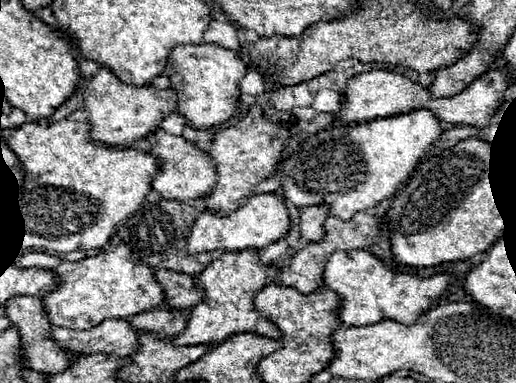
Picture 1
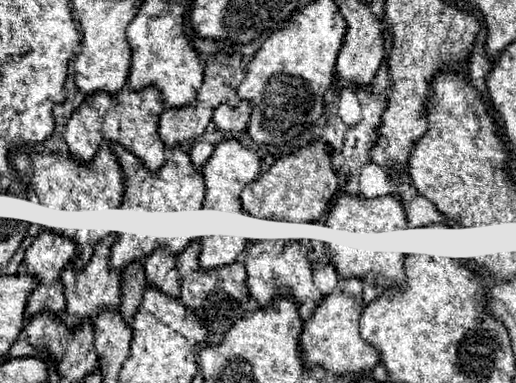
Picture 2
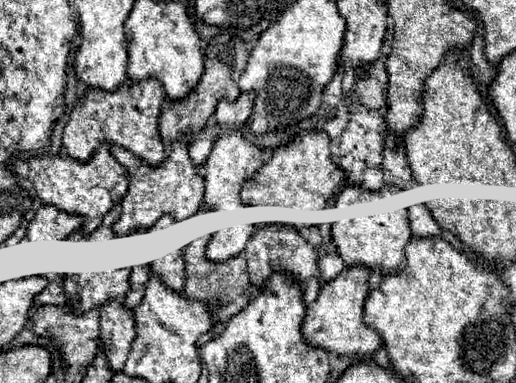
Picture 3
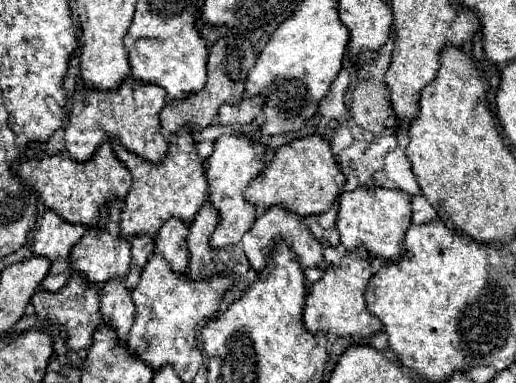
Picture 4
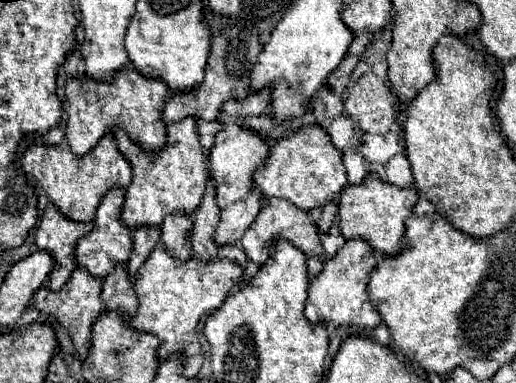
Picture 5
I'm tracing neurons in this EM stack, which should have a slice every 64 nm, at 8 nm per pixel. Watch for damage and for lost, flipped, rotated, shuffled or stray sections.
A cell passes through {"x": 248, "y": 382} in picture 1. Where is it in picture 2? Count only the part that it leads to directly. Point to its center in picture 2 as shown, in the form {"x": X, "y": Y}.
{"x": 86, "y": 197}

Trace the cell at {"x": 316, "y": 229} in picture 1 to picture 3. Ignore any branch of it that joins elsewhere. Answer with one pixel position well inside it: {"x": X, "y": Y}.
{"x": 233, "y": 114}

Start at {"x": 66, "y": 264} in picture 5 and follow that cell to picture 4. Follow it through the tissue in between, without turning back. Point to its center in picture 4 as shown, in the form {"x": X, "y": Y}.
{"x": 55, "y": 238}

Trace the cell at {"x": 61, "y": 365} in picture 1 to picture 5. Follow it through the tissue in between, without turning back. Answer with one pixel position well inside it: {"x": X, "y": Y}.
{"x": 122, "y": 360}

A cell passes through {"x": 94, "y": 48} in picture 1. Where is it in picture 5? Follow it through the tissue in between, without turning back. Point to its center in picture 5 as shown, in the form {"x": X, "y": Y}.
{"x": 453, "y": 301}

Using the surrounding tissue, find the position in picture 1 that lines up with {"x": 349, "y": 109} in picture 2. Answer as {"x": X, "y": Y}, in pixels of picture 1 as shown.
{"x": 333, "y": 102}

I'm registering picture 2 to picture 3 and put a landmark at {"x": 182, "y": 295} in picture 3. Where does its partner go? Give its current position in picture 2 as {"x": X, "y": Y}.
{"x": 180, "y": 296}

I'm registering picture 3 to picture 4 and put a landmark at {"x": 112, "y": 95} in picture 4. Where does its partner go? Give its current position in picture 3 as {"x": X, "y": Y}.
{"x": 111, "y": 87}

